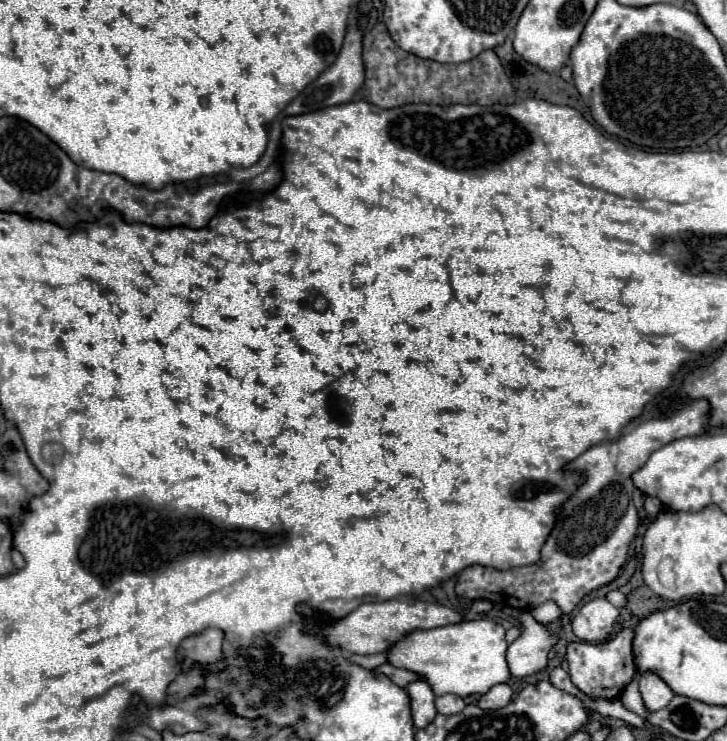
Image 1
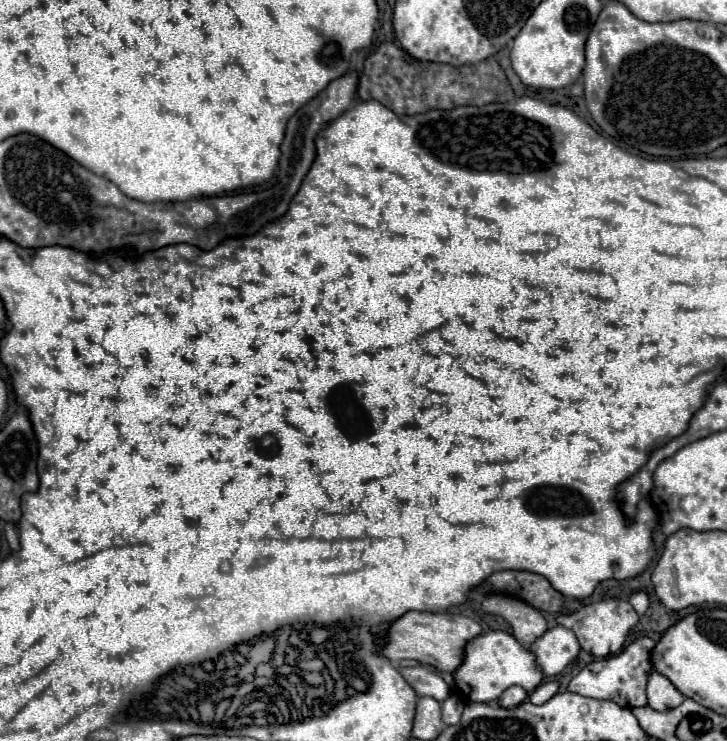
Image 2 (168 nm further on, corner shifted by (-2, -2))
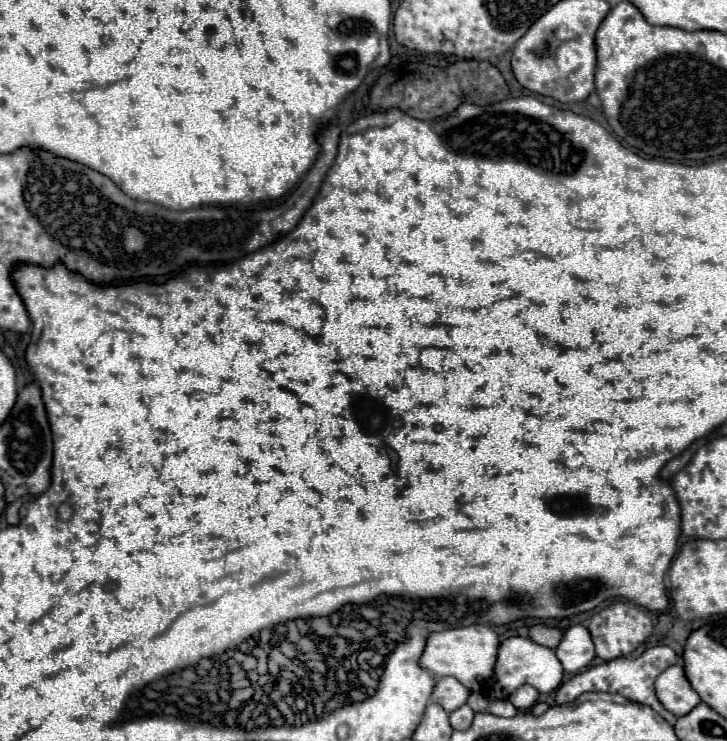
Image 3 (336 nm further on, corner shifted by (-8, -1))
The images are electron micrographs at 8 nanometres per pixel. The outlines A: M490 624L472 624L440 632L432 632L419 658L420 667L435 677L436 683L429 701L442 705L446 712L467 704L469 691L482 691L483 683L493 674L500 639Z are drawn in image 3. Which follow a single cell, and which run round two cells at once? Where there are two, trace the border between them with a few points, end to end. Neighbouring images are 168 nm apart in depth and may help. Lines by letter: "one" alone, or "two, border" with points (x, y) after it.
A: two, border (436, 679), (444, 675), (452, 675), (468, 691)

